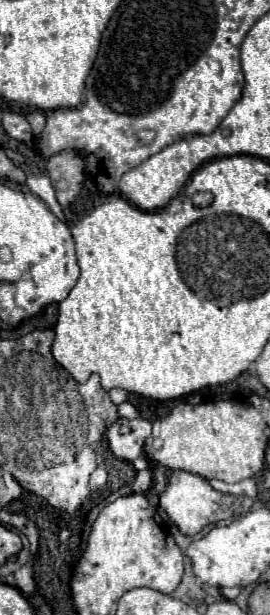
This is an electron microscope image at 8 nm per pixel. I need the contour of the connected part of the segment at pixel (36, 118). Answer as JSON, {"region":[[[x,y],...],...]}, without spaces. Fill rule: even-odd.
{"region":[[[30,111],[30,113],[26,115],[26,119],[28,119],[28,123],[30,123],[30,127],[32,127],[32,133],[34,133],[34,135],[42,133],[44,123],[46,123],[46,119],[44,119],[44,113],[42,113],[42,111]]]}

